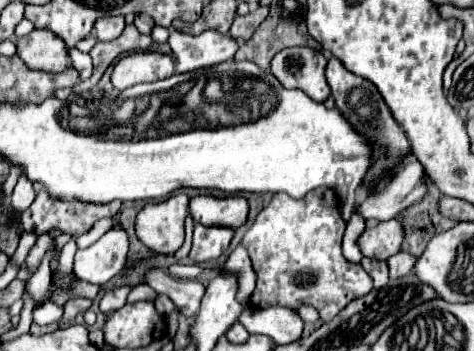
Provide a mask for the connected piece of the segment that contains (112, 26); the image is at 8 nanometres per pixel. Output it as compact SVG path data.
M107 16L107 18L97 20L95 36L97 36L97 40L103 40L103 42L115 40L123 32L123 28L125 28L125 18L123 16L115 16L115 18Z

